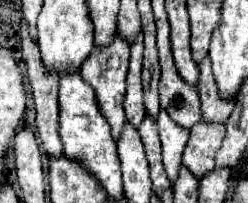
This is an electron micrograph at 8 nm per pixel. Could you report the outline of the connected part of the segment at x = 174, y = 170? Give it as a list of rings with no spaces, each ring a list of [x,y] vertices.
[[[160,108],[158,114],[158,130],[160,130],[160,140],[162,140],[162,152],[164,152],[164,166],[168,172],[170,182],[176,182],[178,178],[178,164],[182,164],[182,152],[188,140],[186,128],[180,128],[170,120],[168,112]]]

